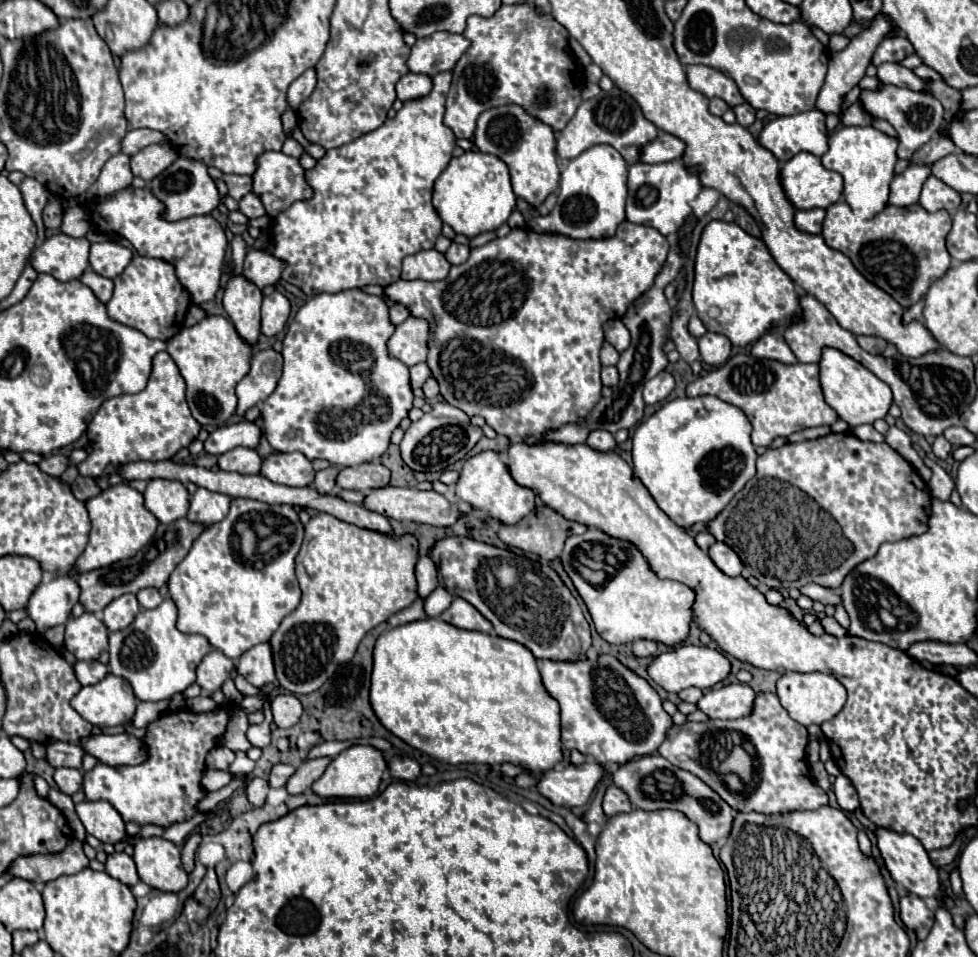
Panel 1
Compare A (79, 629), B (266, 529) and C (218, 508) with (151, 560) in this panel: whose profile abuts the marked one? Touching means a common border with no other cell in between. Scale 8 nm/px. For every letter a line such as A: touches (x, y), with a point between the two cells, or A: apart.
A: touches (93, 613)
B: touches (185, 555)
C: touches (197, 521)

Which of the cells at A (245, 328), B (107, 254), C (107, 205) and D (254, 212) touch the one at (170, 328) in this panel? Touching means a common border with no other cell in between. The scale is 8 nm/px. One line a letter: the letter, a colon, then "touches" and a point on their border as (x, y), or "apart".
A: apart
B: touches (124, 268)
C: touches (175, 272)
D: apart

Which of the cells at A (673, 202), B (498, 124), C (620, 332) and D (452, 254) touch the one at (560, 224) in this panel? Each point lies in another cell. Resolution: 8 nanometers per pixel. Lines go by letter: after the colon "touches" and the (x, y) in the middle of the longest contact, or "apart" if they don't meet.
A: touches (627, 193)
B: touches (559, 179)
C: apart
D: apart

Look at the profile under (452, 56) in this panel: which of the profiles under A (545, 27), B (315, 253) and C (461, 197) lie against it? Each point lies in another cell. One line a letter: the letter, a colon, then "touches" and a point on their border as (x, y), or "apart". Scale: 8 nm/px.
A: touches (464, 52)
B: touches (441, 71)
C: apart

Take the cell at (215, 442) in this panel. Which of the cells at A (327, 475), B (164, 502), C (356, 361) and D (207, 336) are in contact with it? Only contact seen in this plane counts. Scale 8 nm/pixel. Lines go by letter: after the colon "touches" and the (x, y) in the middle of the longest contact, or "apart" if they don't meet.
A: apart
B: apart
C: touches (261, 425)
D: touches (220, 426)

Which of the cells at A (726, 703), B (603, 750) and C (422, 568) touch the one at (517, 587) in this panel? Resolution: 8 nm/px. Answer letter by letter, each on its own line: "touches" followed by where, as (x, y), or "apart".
A: apart
B: touches (562, 660)
C: touches (436, 567)

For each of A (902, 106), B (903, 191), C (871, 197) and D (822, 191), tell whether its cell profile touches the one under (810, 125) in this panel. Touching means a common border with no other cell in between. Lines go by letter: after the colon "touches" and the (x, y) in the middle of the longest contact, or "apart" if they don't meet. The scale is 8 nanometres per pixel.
A: apart
B: apart
C: touches (827, 147)
D: touches (801, 152)

